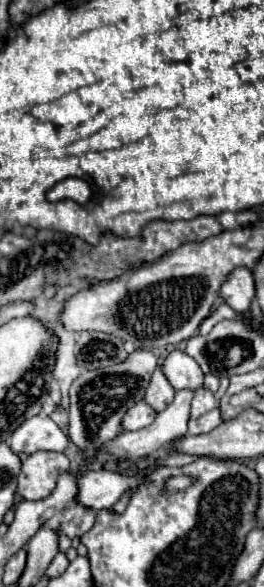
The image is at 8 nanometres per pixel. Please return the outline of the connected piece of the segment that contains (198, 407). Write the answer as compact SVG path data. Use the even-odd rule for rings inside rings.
M199 389L191 401L191 419L197 419L201 417L203 413L207 413L209 409L217 407L217 401L213 397L211 391L205 391L205 389Z

